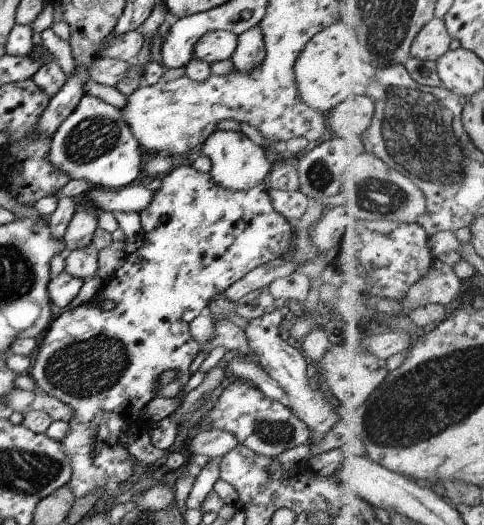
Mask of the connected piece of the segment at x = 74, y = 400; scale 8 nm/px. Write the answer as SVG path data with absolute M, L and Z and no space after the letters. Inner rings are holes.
M186 164L177 166L159 179L161 181L160 186L153 192L148 206L138 213L143 232L143 243L133 253L125 255L122 266L115 270L114 274L111 274L107 281L104 281L102 290L96 294L94 300L90 300L88 304L79 305L71 310L64 309L62 313L56 312L50 321L49 327L37 340L38 350L36 350L36 358L32 362L28 376L33 379L34 386L42 390L47 398L56 397L60 402L67 404L68 408L73 410L73 417L68 422L69 433L58 442L71 464L71 475L66 486L71 490L74 498L81 497L86 492L92 492L92 490L96 490L96 488L100 488L104 484L107 484L107 488L116 486L132 474L134 469L133 462L130 459L133 461L135 459L126 452L125 446L121 443L120 436L124 431L134 431L135 427L142 426L141 414L143 406L146 406L150 399L155 399L161 395L158 391L157 379L162 372L172 370L176 374L176 379L166 385L165 392L162 394L166 395L168 399L174 398L178 390L190 378L192 372L189 366L199 351L199 344L190 336L188 323L192 318L199 315L198 313L206 306L206 302L211 296L218 292L224 292L230 284L240 280L244 274L250 272L258 264L264 264L264 262L273 261L275 258L281 258L288 250L291 238L293 237L287 220L273 209L265 180L246 190L228 190L214 184L208 173L202 173L195 170L192 165ZM106 301L111 306L108 309L102 309L101 306Z

